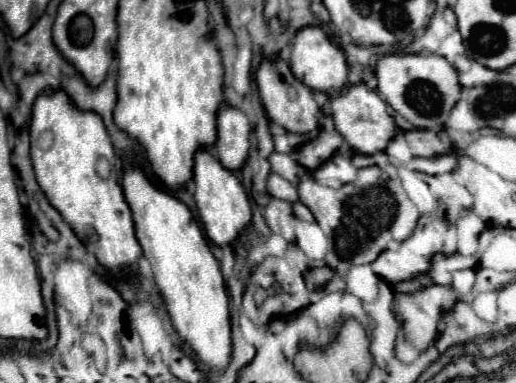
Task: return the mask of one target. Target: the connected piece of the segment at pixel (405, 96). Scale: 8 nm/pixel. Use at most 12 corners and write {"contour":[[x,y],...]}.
{"contour":[[383,54],[383,100],[415,128],[443,128],[461,98],[437,54]]}

